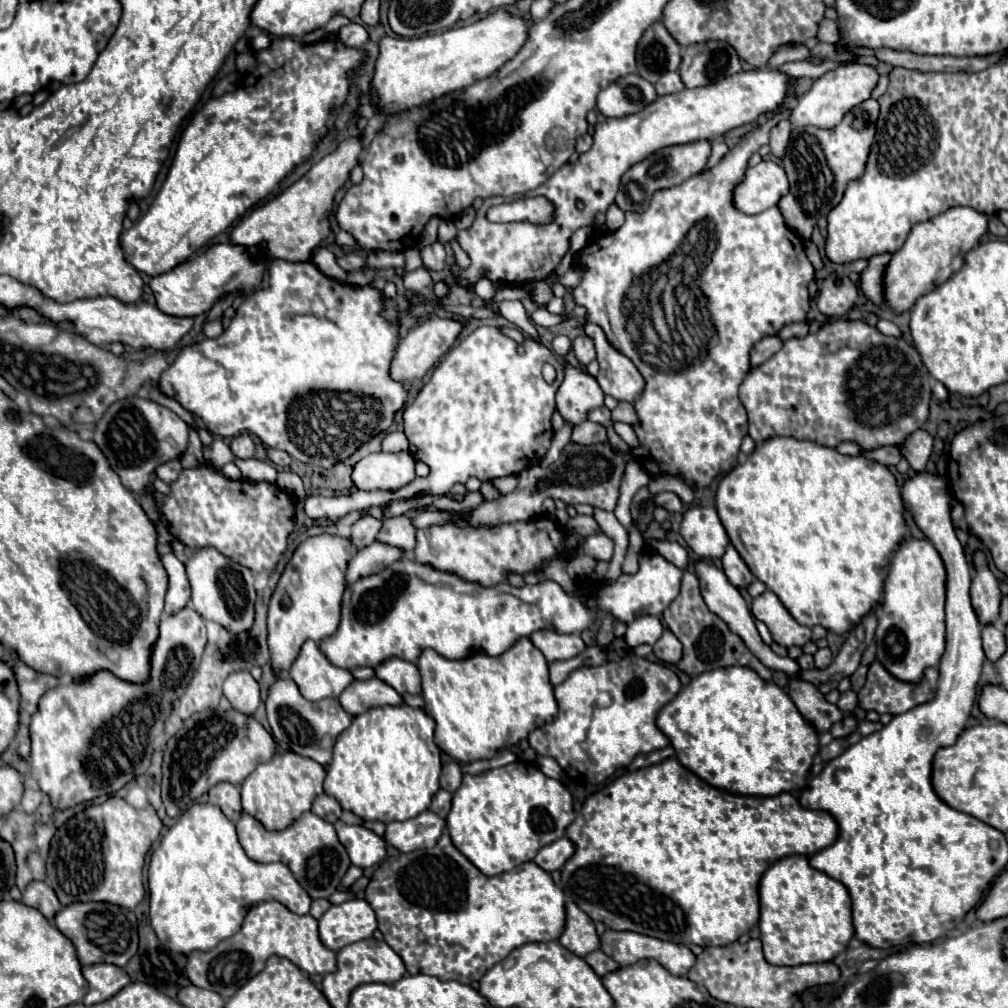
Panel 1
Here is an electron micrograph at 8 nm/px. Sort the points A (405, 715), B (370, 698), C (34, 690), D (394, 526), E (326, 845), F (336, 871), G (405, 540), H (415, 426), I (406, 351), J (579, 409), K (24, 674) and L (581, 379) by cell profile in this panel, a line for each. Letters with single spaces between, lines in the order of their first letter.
A
B
C K
D G
E F
H
I
J L

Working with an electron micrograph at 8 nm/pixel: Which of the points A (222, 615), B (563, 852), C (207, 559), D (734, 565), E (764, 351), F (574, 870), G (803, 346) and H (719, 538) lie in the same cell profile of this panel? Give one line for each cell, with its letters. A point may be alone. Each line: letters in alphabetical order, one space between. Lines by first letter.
A C
B
D
E
F
G
H

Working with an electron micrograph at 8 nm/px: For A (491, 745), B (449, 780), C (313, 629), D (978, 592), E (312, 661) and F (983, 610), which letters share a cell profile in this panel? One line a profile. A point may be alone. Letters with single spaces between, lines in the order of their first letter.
A
B
C
D F
E

